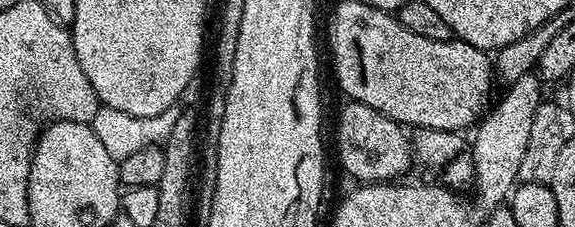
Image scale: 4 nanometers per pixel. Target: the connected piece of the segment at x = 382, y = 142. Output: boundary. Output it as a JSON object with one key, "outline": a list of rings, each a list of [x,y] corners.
{"outline":[[[348,101],[337,124],[337,154],[342,168],[361,184],[396,181],[413,166],[413,146],[404,127],[363,102]]]}

